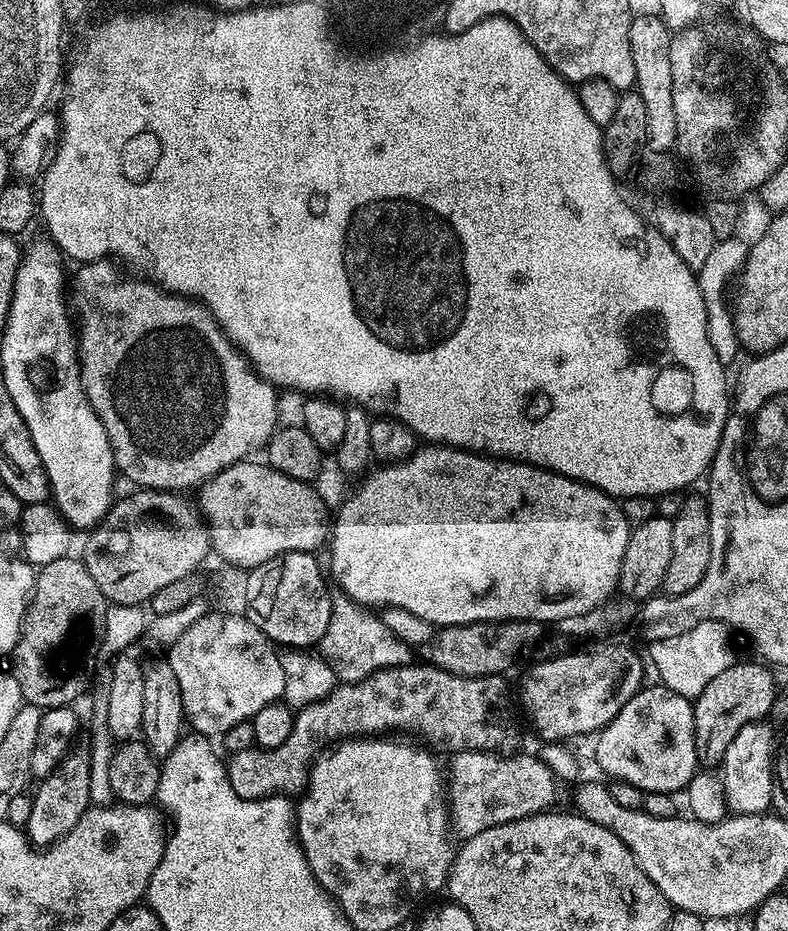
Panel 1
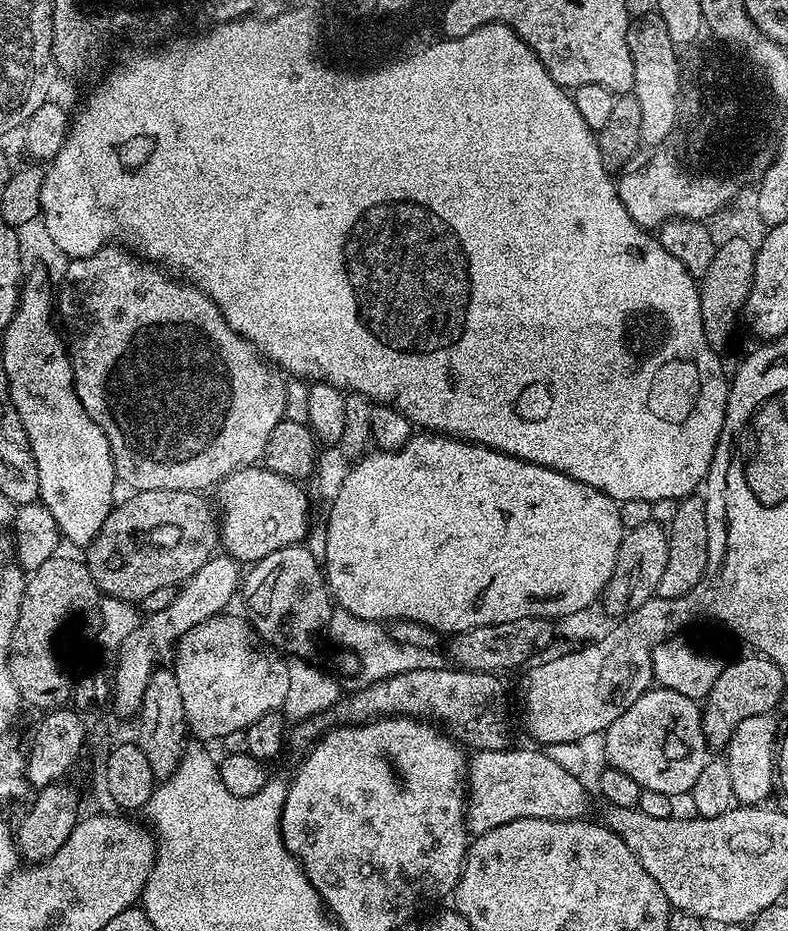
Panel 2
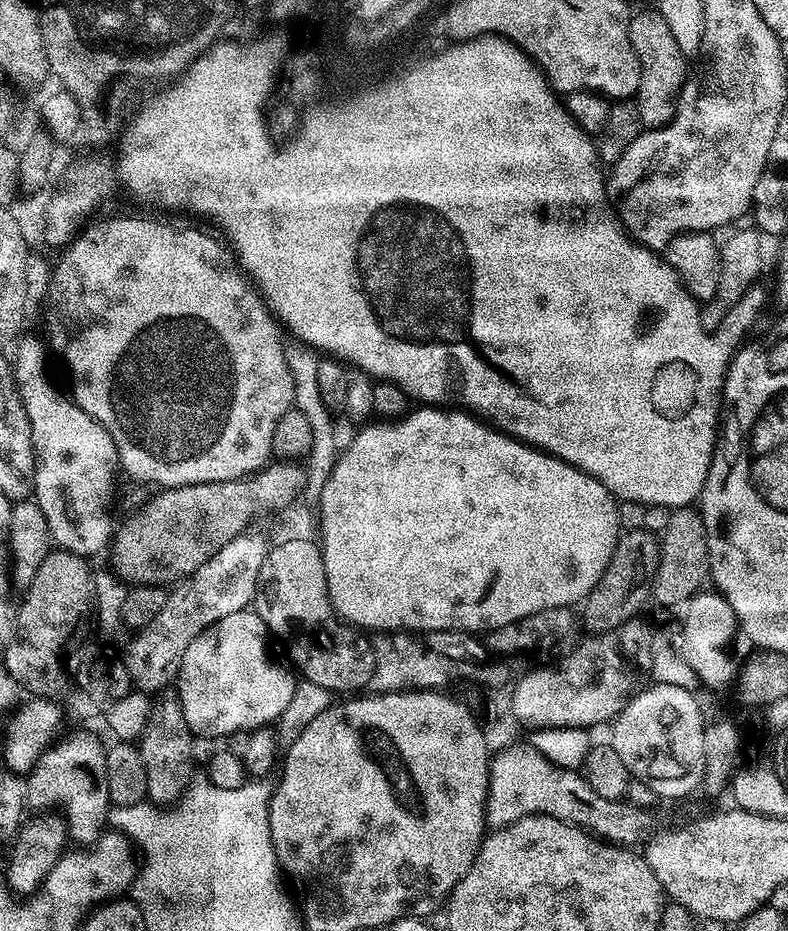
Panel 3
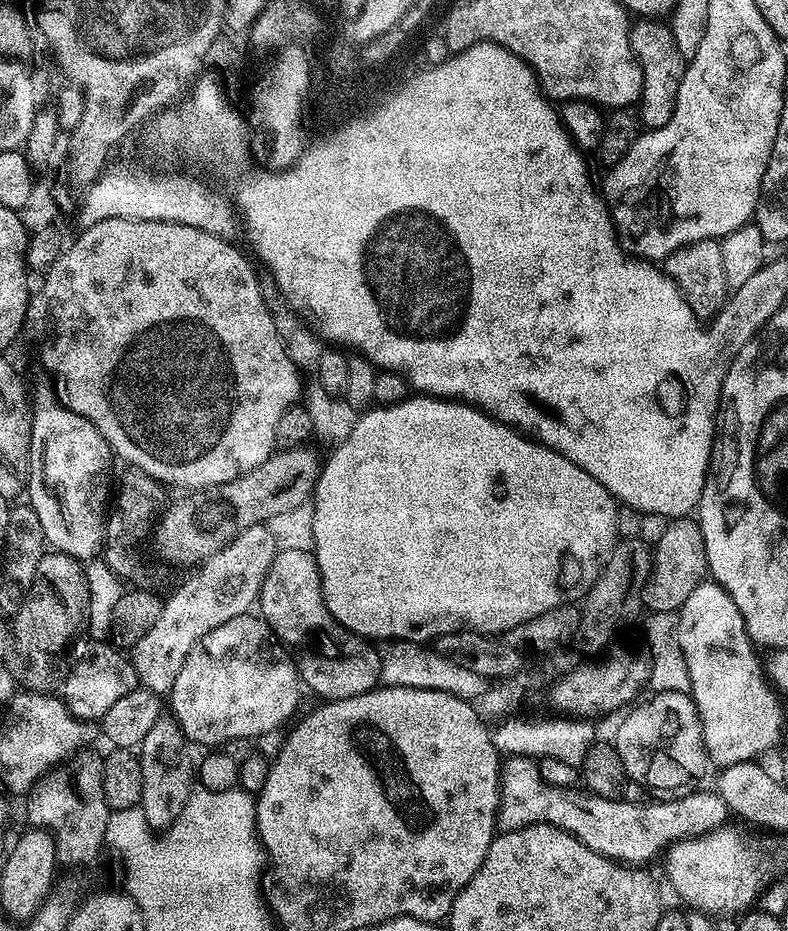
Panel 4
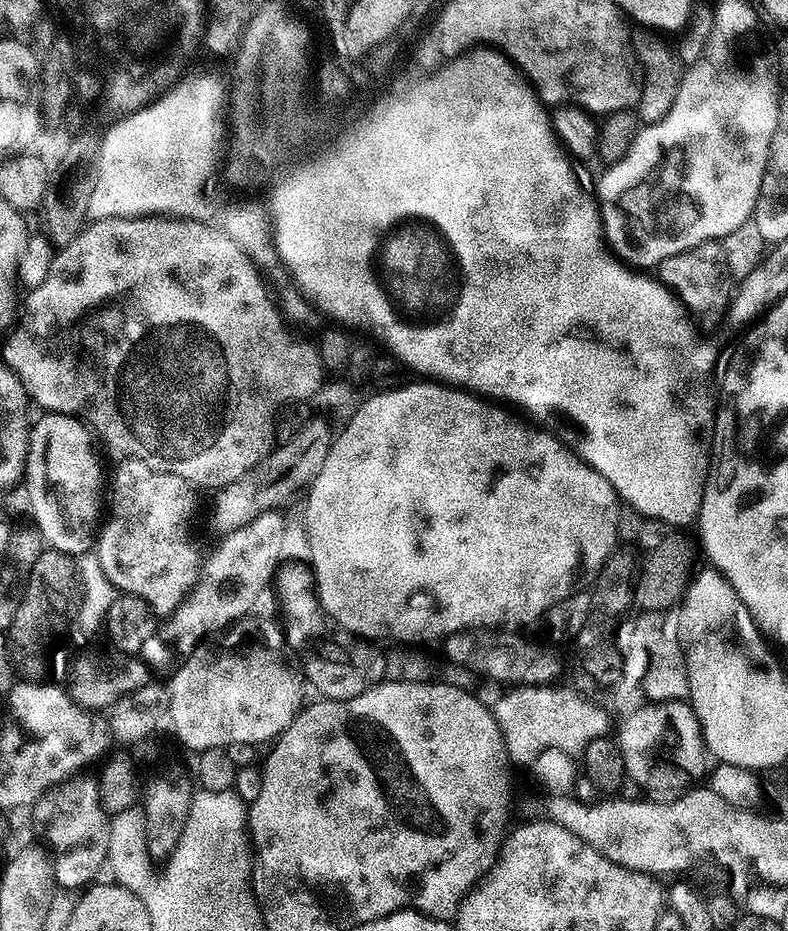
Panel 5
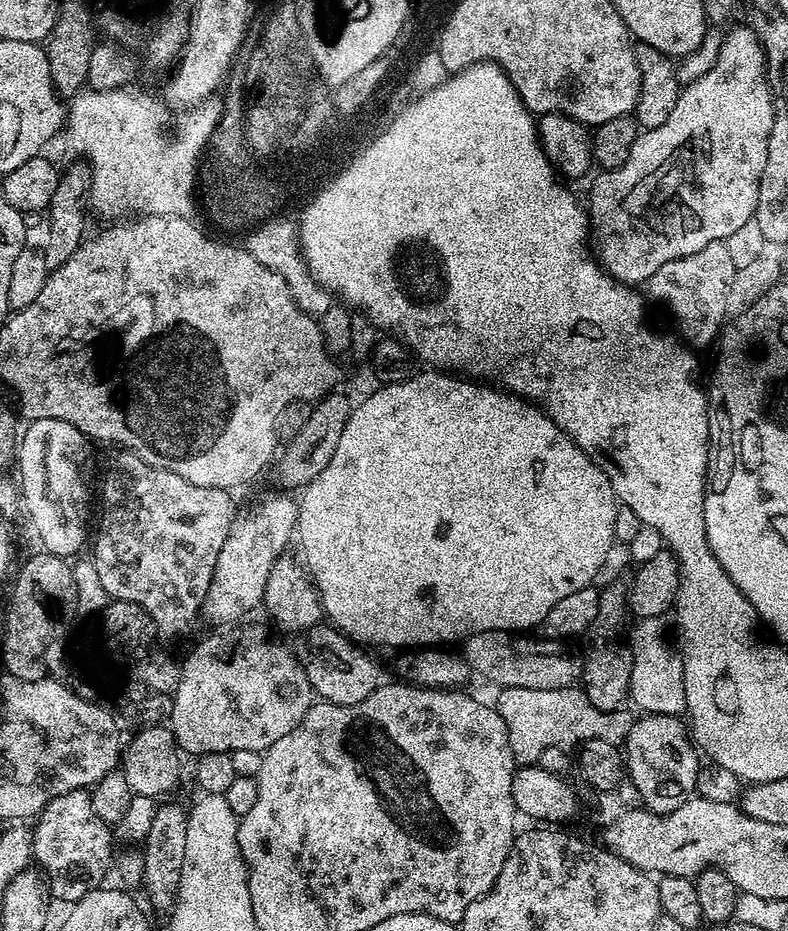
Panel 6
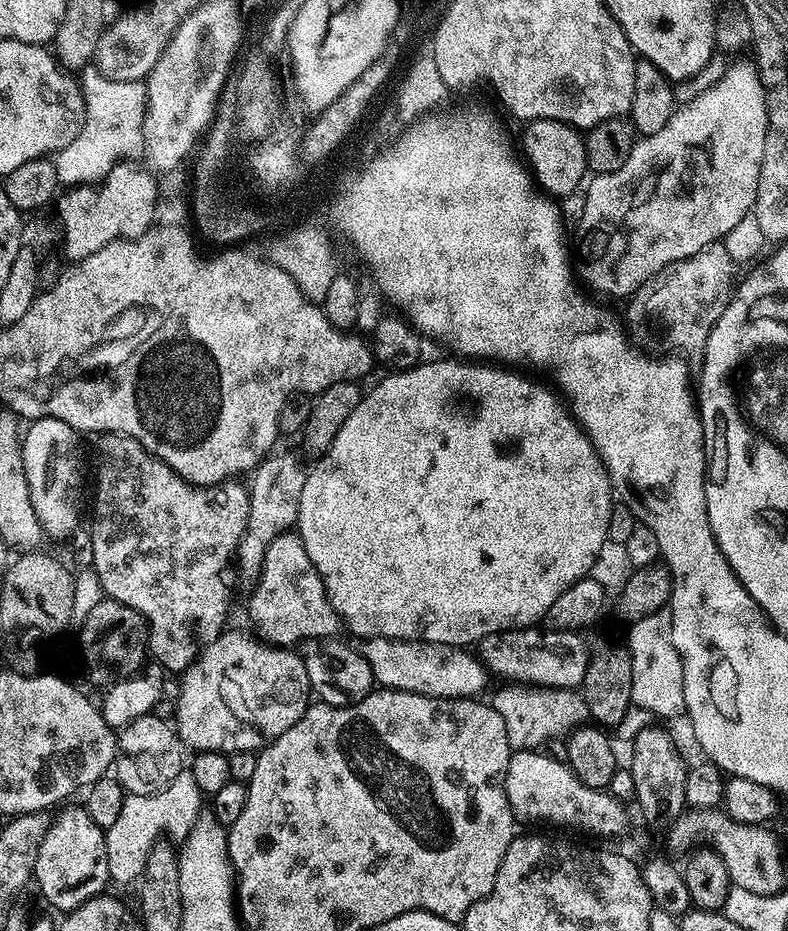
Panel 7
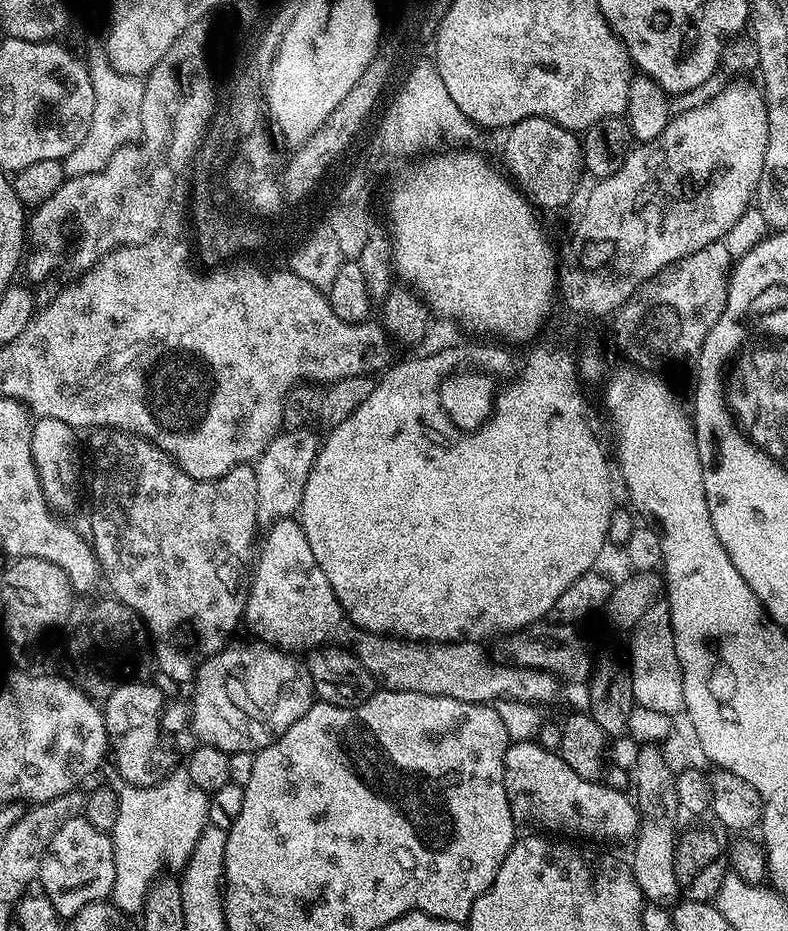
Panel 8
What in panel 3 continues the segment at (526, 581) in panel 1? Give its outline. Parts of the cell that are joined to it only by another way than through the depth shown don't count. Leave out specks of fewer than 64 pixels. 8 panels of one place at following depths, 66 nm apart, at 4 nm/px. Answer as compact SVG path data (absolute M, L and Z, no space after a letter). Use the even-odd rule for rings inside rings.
M440 406L417 409L417 412L409 411L399 422L372 422L361 427L352 445L343 449L322 492L318 512L320 516L324 515L322 551L333 613L352 624L348 626L353 629L373 628L376 634L393 634L401 630L411 634L427 634L434 630L487 634L547 608L572 608L585 601L602 578L622 533L617 497L593 476L587 476L557 456L549 456L539 448L512 439L467 411L445 410Z

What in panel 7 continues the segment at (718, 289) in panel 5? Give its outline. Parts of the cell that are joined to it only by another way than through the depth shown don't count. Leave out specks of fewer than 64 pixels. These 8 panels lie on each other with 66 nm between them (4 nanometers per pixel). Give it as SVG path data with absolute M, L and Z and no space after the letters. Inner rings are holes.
M722 242L707 244L698 250L698 254L690 254L690 258L670 262L627 301L626 328L631 339L641 349L656 354L703 361L710 330L714 330L718 318L722 318L726 306L732 301L736 271L738 265L731 260Z

